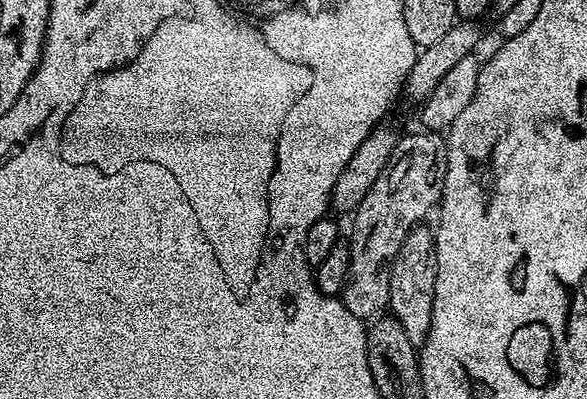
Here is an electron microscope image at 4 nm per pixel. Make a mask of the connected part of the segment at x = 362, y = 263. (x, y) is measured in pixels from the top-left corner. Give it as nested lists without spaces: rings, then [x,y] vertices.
[[[419,132],[409,138],[401,137],[396,144],[396,152],[391,164],[374,180],[374,188],[366,192],[366,200],[354,211],[356,223],[352,226],[352,259],[348,269],[348,279],[344,285],[342,305],[354,312],[361,320],[372,320],[388,310],[390,300],[390,268],[394,264],[394,256],[398,256],[398,248],[402,248],[402,240],[413,228],[425,221],[428,213],[439,207],[440,197],[444,191],[444,181],[448,171],[448,144],[439,133]]]

